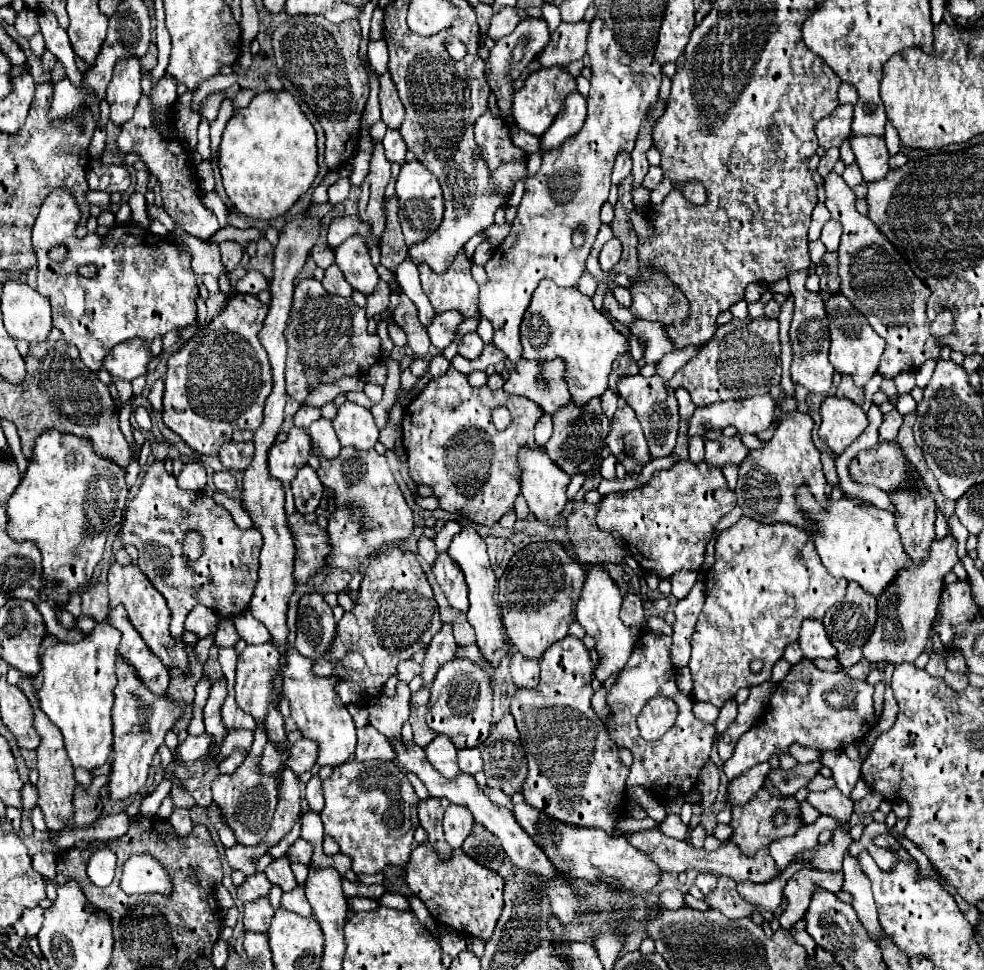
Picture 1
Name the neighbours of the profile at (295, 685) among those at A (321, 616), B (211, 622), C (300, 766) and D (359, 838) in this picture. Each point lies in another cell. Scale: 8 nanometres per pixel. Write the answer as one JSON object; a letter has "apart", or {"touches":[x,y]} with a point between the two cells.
{"A":{"touches":[303,655]},"B":"apart","C":{"touches":[317,747]},"D":{"touches":[343,762]}}

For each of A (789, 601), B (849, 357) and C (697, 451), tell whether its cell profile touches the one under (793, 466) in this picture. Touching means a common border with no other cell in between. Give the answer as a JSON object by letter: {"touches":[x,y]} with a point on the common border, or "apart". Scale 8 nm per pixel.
{"A":{"touches":[775,522]},"B":"apart","C":"apart"}

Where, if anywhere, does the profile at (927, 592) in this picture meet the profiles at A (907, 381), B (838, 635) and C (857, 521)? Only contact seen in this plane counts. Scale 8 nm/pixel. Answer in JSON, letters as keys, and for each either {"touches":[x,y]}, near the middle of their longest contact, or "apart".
{"A":"apart","B":{"touches":[875,623]},"C":{"touches":[894,580]}}

